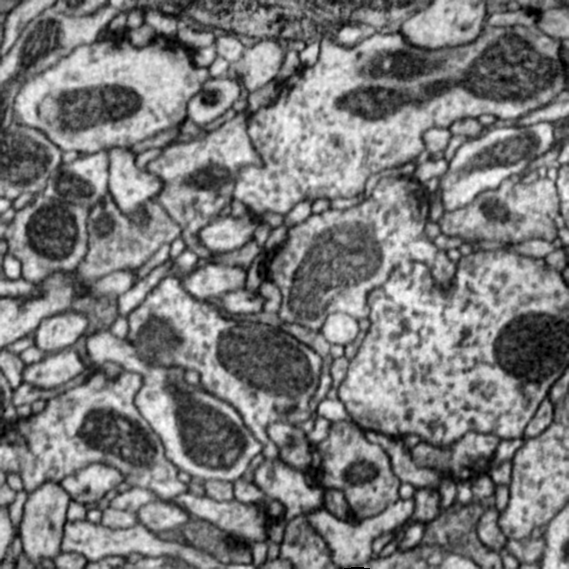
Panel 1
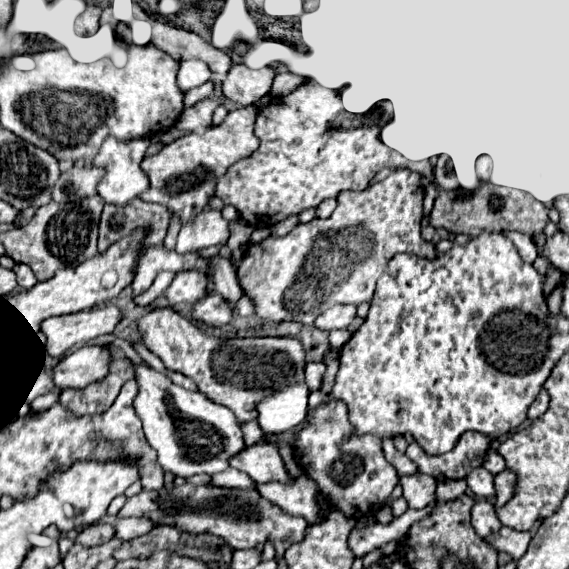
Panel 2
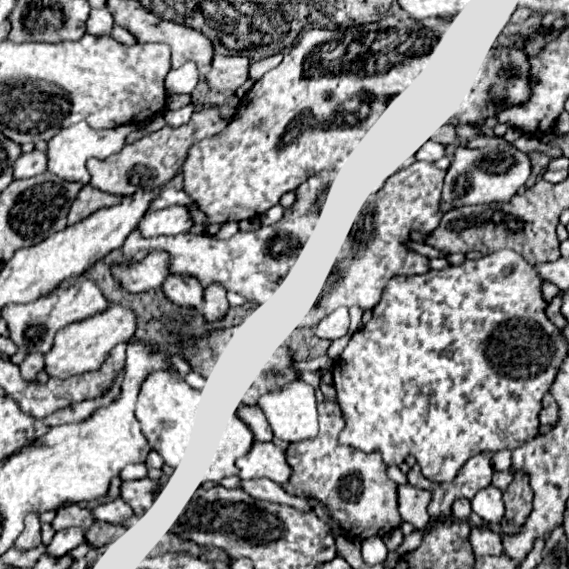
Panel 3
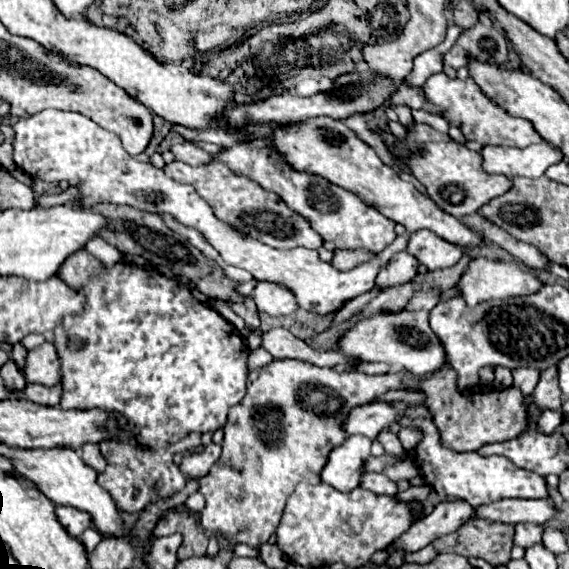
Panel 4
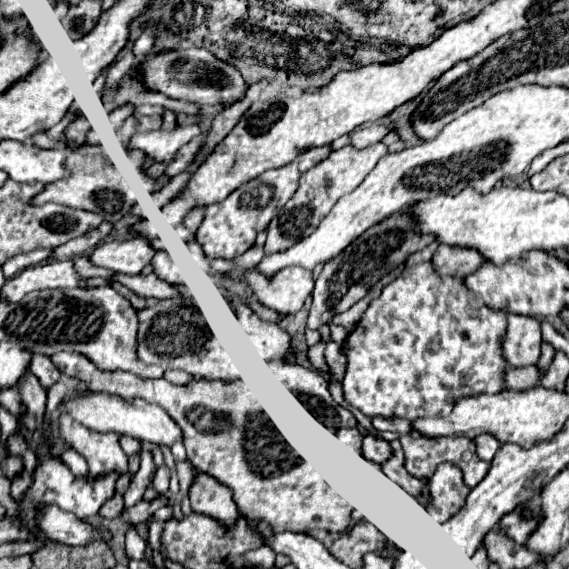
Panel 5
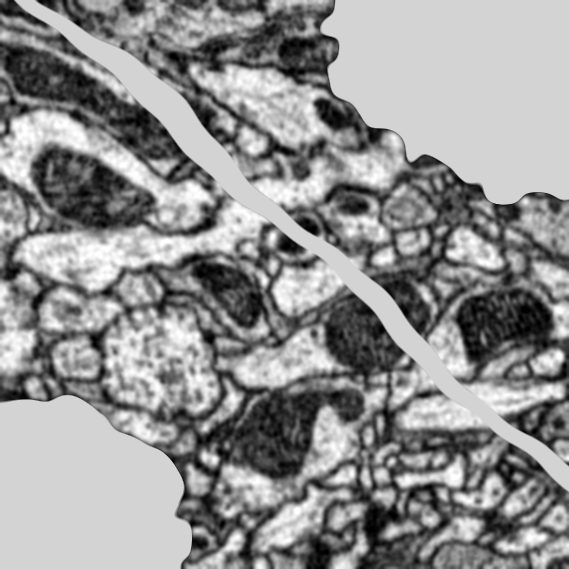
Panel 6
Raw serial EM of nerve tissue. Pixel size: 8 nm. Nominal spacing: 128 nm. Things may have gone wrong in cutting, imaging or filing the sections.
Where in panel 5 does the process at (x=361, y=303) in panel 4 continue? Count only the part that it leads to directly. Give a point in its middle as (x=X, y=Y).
(x=143, y=285)

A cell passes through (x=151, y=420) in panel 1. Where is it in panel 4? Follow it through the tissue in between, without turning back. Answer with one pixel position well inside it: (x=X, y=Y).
(x=342, y=473)

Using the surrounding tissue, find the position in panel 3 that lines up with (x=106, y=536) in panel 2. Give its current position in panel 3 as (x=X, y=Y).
(x=99, y=515)

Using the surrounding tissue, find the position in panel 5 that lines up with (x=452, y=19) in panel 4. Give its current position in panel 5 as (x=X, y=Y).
(x=120, y=5)

